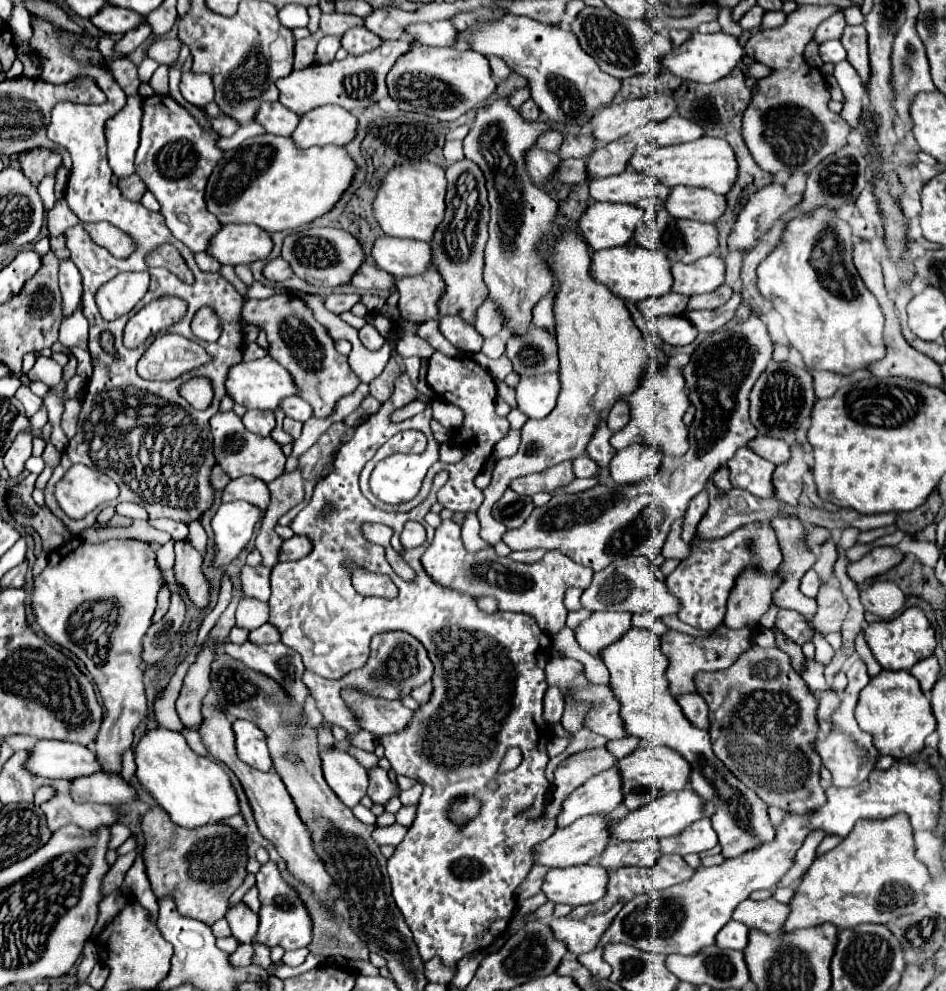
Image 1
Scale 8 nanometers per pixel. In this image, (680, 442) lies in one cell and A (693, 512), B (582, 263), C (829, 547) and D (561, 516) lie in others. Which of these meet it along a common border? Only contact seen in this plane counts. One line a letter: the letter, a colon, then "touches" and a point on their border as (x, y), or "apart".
A: apart
B: touches (638, 381)
C: apart
D: touches (687, 448)

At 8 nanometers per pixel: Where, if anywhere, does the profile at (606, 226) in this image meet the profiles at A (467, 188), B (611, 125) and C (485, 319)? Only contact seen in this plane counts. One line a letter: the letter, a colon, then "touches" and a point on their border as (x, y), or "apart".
A: apart
B: apart
C: apart

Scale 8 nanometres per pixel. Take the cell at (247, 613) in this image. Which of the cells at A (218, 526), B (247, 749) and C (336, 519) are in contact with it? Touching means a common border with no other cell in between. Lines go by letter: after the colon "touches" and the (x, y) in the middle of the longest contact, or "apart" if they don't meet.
A: apart
B: apart
C: touches (268, 611)

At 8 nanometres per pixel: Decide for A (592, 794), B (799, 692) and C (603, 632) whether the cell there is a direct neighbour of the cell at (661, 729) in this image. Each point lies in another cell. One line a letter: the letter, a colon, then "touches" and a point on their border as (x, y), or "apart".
A: apart
B: touches (733, 773)
C: touches (614, 641)

